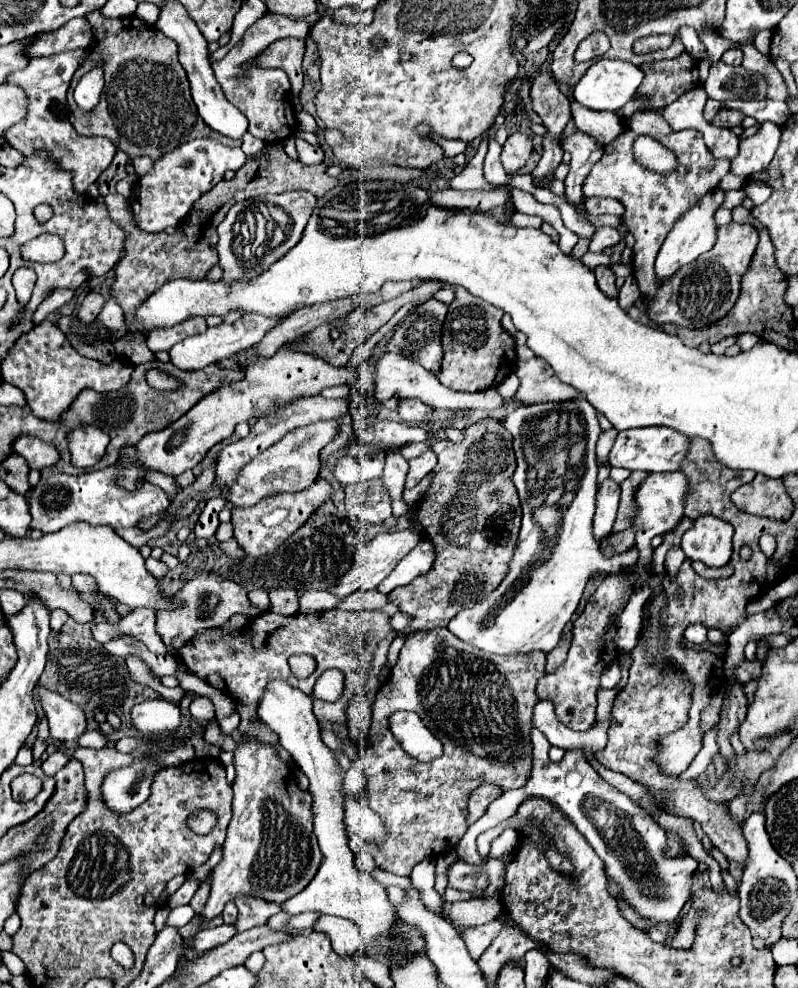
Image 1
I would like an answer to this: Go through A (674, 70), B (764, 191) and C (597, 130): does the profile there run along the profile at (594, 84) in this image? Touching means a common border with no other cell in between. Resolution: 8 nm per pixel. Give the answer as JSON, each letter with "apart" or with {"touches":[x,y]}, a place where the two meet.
{"A":{"touches":[642,80]},"B":"apart","C":{"touches":[593,110]}}

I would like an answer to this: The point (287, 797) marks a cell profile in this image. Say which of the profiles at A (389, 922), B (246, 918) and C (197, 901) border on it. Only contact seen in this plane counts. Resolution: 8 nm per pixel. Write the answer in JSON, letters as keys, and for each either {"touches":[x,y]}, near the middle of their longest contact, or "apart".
{"A":{"touches":[318,847]},"B":{"touches":[258,897]},"C":{"touches":[206,900]}}

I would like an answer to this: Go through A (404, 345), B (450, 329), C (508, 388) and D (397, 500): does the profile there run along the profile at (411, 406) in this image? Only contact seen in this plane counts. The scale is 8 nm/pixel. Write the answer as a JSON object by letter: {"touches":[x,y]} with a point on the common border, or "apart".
{"A":"apart","B":"apart","C":"apart","D":"apart"}

